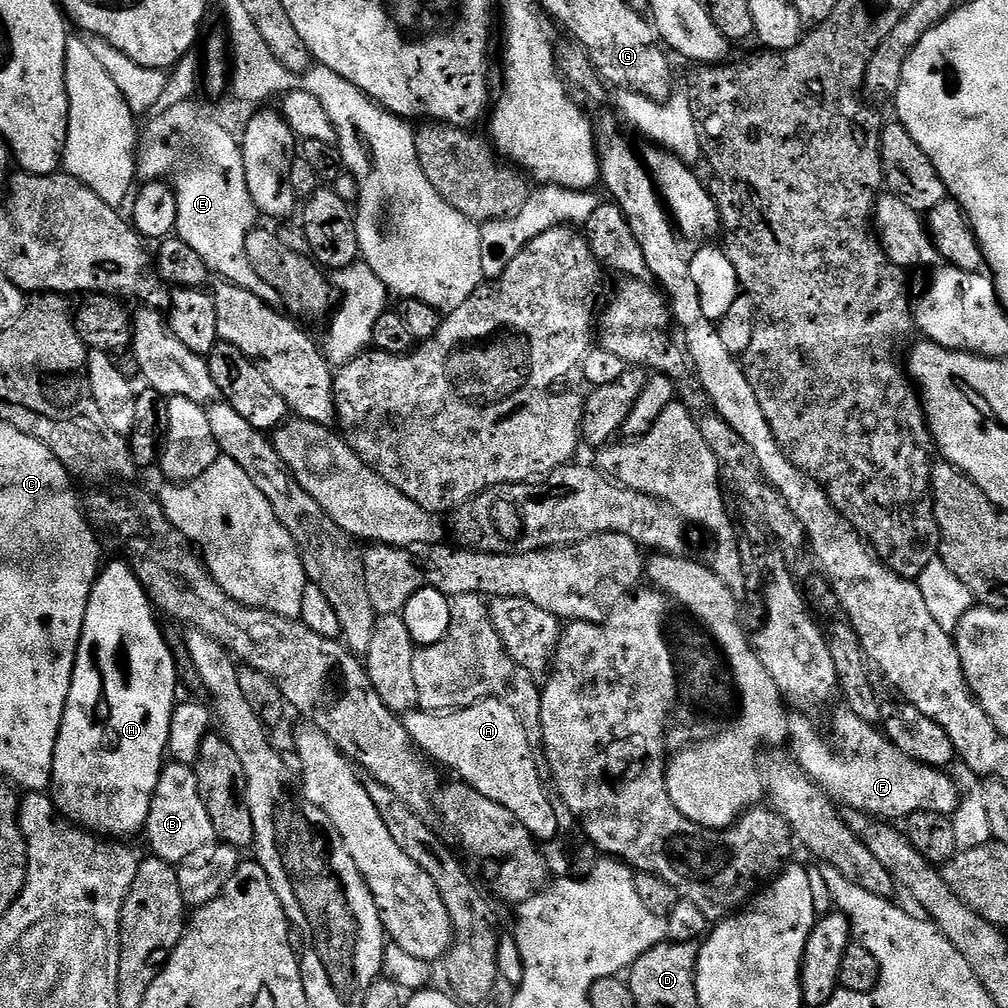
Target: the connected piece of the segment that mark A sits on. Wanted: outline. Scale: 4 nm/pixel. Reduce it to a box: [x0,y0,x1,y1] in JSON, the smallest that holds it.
[403,700,559,840]

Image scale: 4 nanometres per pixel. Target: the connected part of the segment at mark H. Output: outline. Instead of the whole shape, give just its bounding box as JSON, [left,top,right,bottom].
[50,559,178,838]

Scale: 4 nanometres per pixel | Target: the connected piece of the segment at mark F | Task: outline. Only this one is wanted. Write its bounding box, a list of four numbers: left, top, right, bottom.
[787,710,961,822]

